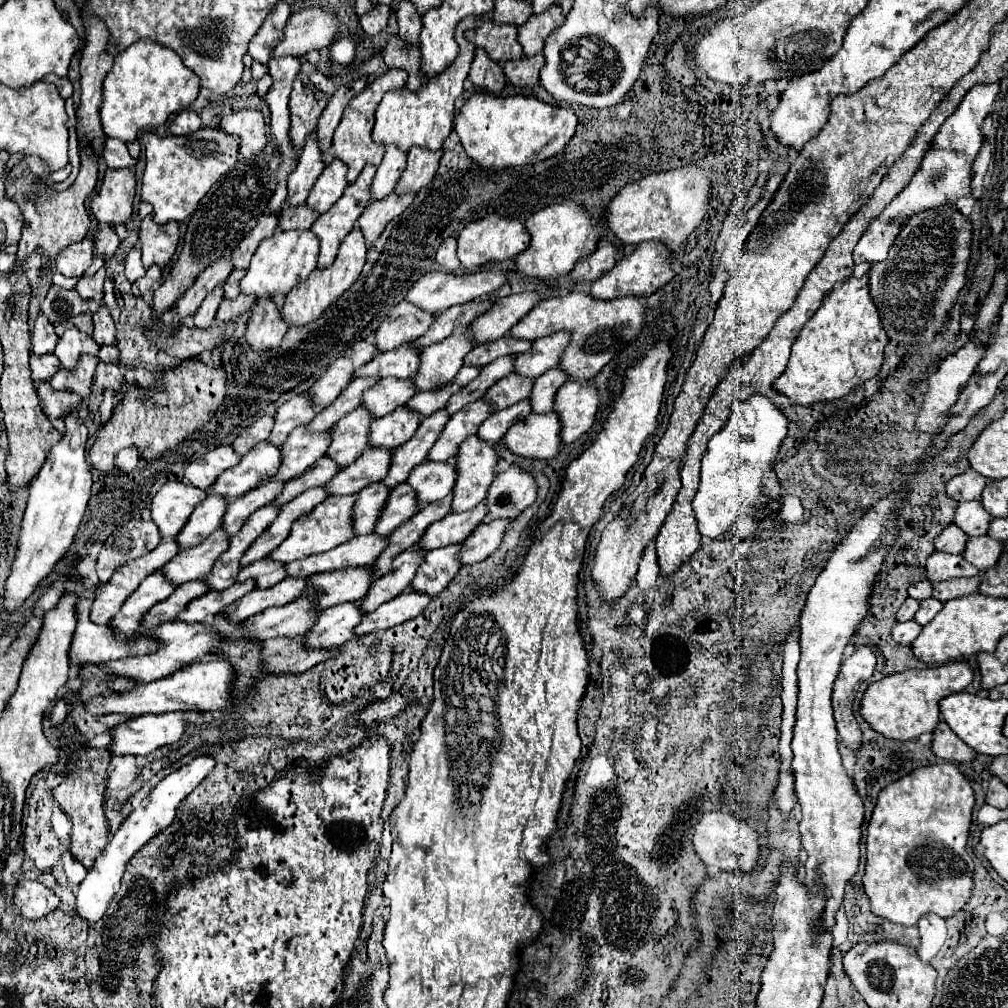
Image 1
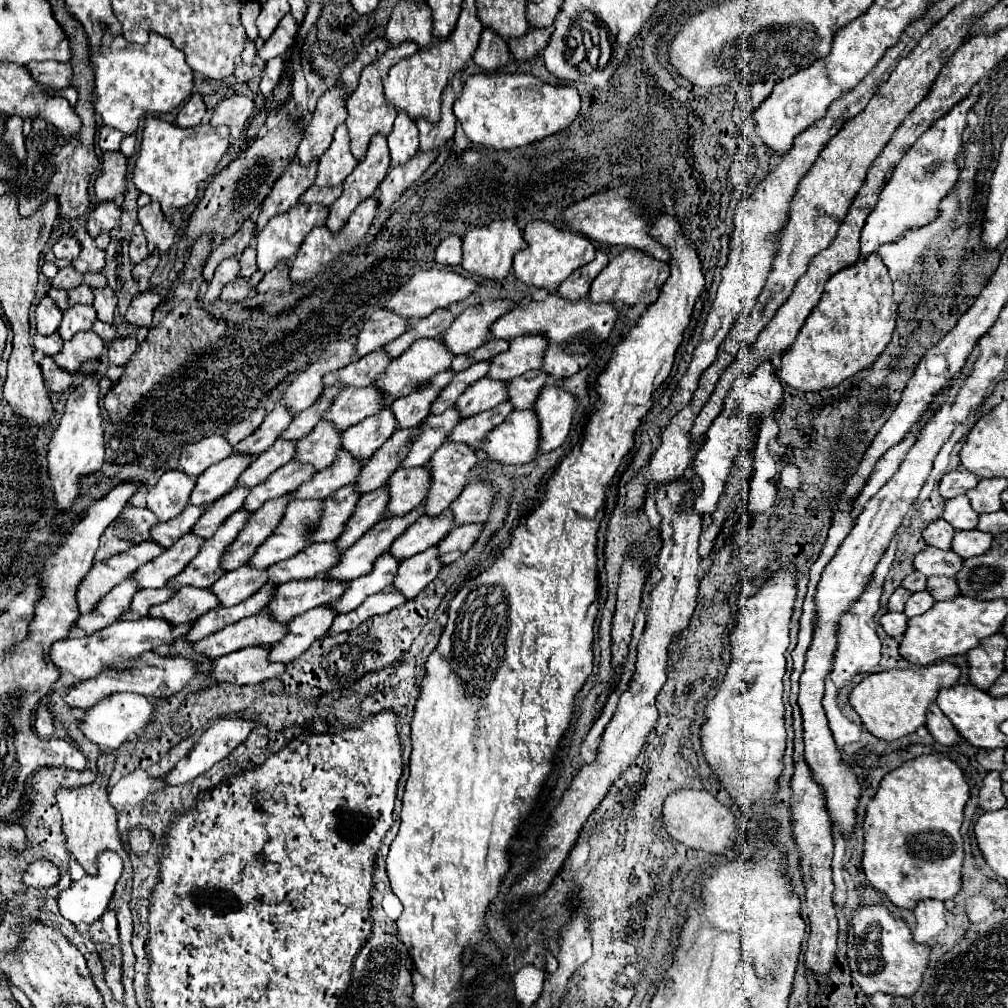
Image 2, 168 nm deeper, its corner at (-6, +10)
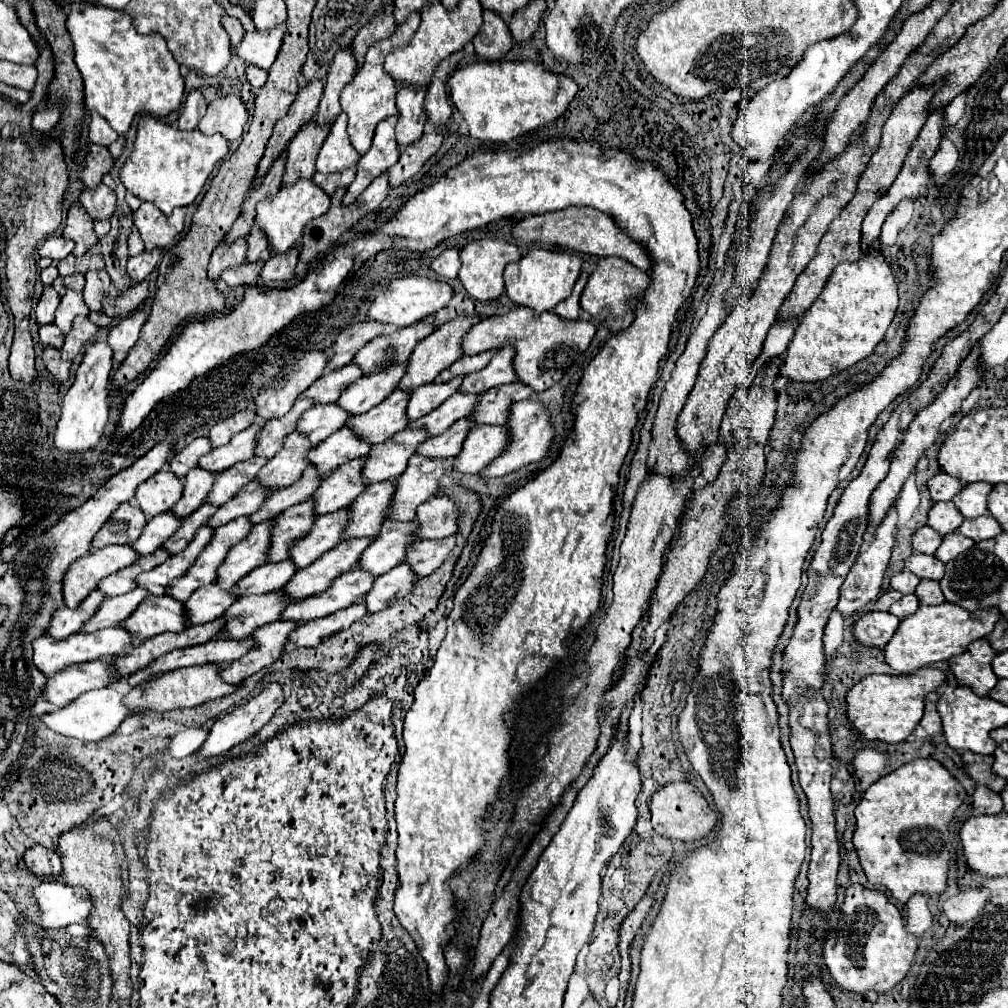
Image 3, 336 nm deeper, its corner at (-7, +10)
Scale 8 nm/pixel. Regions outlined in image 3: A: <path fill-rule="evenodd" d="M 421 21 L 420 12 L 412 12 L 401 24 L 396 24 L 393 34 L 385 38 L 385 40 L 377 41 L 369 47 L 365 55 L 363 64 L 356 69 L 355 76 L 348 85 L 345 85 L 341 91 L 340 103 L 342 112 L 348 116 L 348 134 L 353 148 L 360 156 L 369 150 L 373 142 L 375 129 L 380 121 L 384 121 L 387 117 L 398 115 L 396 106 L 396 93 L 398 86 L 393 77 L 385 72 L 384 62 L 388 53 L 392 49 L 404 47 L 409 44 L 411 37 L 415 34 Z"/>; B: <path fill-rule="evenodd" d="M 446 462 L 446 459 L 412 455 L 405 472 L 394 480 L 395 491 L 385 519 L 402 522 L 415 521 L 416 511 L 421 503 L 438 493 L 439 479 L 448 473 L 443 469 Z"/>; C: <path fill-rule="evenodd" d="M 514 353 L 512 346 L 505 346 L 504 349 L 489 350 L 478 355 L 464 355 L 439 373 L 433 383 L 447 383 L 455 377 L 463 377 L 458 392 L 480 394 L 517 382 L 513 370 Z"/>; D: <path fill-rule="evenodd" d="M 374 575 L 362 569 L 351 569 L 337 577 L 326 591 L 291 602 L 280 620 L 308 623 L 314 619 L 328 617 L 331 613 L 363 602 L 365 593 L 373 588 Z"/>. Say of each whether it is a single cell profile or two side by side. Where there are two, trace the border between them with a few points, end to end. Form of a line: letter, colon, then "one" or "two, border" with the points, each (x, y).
A: one
B: one
C: two, border (496, 350), (484, 366), (463, 377)
D: one

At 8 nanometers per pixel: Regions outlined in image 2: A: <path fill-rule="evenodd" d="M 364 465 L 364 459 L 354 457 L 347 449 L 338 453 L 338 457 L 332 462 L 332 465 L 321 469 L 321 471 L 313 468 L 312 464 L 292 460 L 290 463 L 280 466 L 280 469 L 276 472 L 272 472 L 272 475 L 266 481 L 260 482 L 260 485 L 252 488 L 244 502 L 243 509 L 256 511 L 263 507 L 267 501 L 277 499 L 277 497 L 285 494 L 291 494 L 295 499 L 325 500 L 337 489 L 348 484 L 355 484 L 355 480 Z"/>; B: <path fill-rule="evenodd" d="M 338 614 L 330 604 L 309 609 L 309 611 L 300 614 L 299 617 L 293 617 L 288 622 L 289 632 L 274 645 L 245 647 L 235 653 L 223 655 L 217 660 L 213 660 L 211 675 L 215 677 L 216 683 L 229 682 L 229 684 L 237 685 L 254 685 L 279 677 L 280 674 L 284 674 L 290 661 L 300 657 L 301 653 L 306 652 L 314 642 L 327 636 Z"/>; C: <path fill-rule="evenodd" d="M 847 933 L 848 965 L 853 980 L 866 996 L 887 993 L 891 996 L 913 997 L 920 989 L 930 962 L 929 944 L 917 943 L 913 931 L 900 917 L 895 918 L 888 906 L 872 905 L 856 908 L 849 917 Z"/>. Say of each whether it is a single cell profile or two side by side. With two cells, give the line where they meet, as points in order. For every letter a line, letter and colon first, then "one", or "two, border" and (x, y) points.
A: two, border (317, 472), (310, 479), (300, 484), (291, 494)
B: two, border (271, 646), (267, 657), (270, 660), (286, 664)
C: one

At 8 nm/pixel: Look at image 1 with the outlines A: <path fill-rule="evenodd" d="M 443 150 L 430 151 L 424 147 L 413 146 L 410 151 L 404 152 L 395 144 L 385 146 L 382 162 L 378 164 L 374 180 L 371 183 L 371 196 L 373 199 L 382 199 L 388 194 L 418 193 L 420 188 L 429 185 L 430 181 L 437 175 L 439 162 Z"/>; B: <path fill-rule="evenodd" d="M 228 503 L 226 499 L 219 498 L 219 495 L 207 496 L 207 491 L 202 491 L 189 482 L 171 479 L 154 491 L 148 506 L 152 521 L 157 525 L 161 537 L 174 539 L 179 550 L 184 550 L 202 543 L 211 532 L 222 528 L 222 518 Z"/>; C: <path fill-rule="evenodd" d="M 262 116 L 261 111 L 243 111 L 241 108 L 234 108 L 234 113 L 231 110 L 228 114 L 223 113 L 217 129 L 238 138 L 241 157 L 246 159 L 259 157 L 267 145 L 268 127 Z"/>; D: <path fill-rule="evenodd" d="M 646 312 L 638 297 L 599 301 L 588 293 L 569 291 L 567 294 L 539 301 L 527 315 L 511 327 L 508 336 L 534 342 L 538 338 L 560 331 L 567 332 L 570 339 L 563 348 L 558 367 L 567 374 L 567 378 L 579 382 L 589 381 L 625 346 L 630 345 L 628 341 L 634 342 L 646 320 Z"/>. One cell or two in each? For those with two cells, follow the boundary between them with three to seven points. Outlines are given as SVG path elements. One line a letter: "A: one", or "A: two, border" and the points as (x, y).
A: two, border (407, 152), (405, 168), (393, 188), (394, 191)
B: two, border (206, 495), (191, 511), (189, 517), (174, 538)
C: one
D: one

